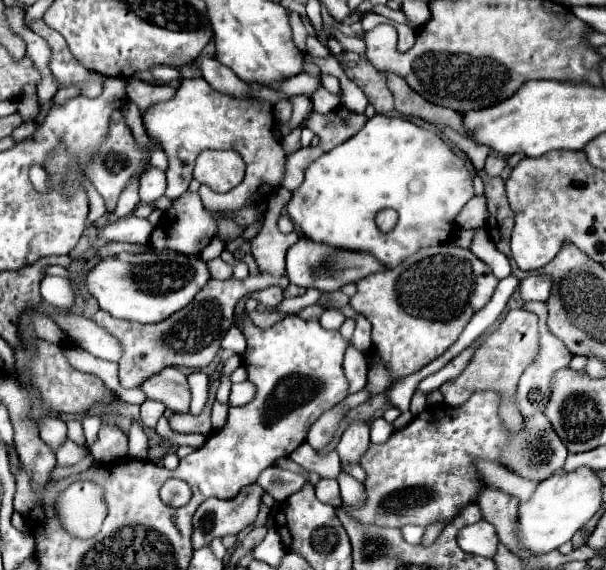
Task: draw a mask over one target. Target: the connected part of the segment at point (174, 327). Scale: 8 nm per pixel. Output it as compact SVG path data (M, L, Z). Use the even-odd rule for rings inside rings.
M270 272L248 274L244 280L210 280L196 298L176 312L174 316L166 318L158 324L136 324L130 320L118 320L104 310L98 310L94 322L112 332L124 346L124 356L120 360L120 382L124 388L136 388L148 376L160 372L166 366L188 366L188 368L204 368L208 366L216 352L220 350L220 342L228 332L230 324L234 324L234 306L244 296L264 290L270 286L288 286L286 276L270 276Z

